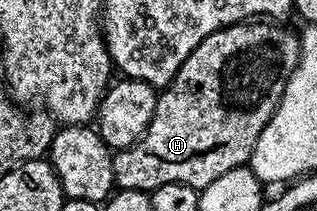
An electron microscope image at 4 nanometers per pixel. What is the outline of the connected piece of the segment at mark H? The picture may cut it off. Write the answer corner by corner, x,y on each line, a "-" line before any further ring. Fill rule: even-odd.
268,19
240,21
236,25
228,25
225,29
214,31
214,35
206,35
206,39
202,39
202,43
198,43
198,47
194,47
194,51
190,51
186,63
182,63
182,67
178,67
178,71
171,83
163,86
162,92
156,99
154,119
150,123
148,130
142,135
142,139
138,139
138,143
134,143
129,149
117,149
113,152
112,166
114,167
114,179
116,180
115,188
117,190
142,189
151,191
162,187
166,183
182,183
199,191
205,189
210,183
214,183
214,179
226,175
226,171
234,171
247,166
251,159
251,152
254,151
254,145
257,143
262,129
266,127
274,115
279,101
282,99
283,92
286,90
287,80
290,79
291,73
299,65
300,52
299,36
296,33
292,34
284,26
284,23
273,23

